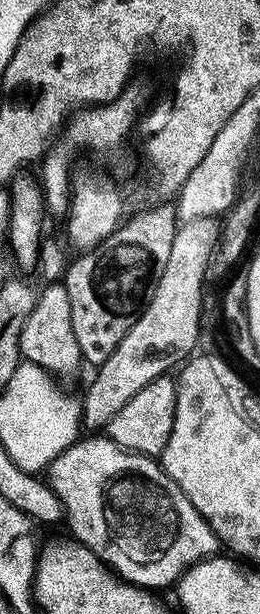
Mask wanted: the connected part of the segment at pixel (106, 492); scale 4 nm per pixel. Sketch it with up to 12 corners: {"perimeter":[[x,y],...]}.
{"perimeter":[[86,437],[49,467],[69,534],[162,593],[219,554],[161,462]]}

